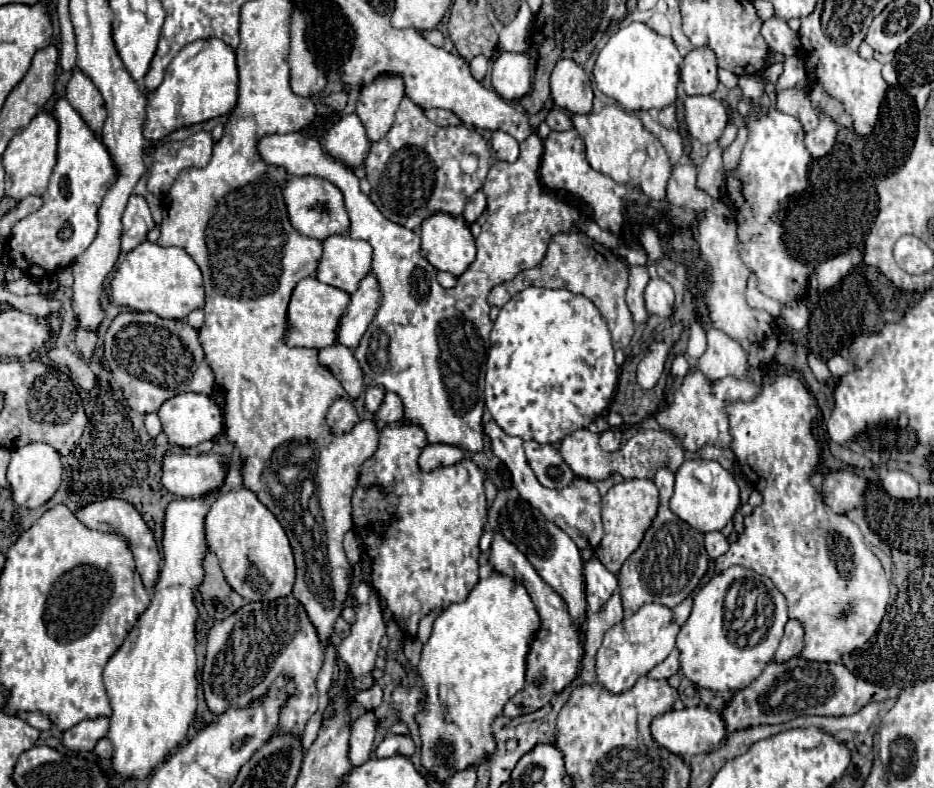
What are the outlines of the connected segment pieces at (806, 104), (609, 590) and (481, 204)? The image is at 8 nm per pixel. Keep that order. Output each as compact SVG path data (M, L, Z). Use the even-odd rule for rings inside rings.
M797 84L795 88L787 88L787 90L775 90L775 96L777 96L777 110L797 116L803 122L803 128L807 132L819 124L817 110L813 108L811 98L801 84Z
M597 558L585 562L583 576L587 586L587 606L593 614L597 614L603 608L603 604L611 598L611 594L617 590L617 576L607 572Z
M479 190L479 192L475 192L475 194L467 200L467 206L465 206L463 218L465 218L469 224L475 222L475 220L483 214L485 206L487 206L487 202L485 202L485 194Z

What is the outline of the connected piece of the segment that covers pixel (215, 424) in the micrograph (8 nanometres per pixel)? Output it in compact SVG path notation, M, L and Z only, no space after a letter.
M181 394L171 400L167 400L159 408L159 418L163 422L163 432L167 434L171 444L177 444L181 448L195 448L197 444L205 440L213 440L223 432L223 414L219 406L205 394Z

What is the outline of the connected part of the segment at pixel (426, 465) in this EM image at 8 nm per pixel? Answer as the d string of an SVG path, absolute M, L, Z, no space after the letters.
M429 444L423 448L419 456L419 466L423 470L435 470L441 466L451 466L457 464L465 458L465 452L459 446L451 444Z

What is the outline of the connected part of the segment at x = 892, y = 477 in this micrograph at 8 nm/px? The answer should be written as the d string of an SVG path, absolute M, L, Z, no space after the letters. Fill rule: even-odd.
M891 470L879 484L885 488L885 492L897 500L913 500L917 498L917 480L903 472L903 470Z

